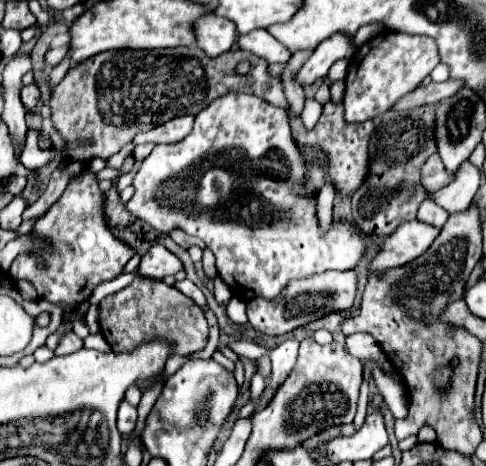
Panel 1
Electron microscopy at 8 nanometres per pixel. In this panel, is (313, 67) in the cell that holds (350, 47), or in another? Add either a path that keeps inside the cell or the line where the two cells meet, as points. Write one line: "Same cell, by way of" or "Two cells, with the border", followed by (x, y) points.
Same cell, by way of (317, 59)

